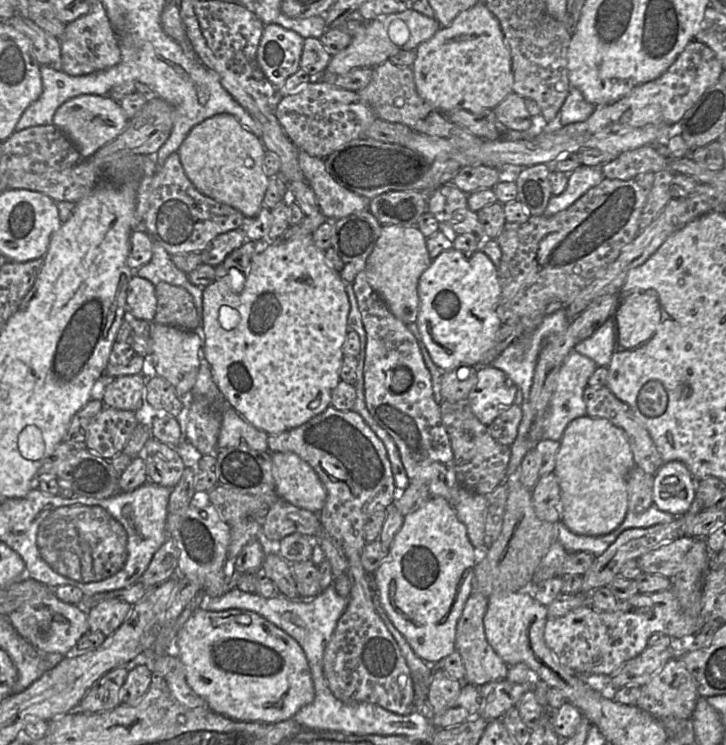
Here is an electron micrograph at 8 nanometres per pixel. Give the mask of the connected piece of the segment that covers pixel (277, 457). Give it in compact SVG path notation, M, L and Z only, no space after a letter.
M270 452L277 495L294 506L319 514L327 491L315 470L293 452Z

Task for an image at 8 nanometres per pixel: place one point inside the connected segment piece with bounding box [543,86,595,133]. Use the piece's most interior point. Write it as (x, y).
(575, 108)

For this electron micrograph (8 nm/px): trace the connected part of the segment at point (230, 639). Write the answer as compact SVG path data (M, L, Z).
M202 607L195 609L182 628L178 631L174 641L173 651L185 668L186 681L188 685L198 696L202 697L206 701L207 707L213 712L235 720L264 723L285 721L292 719L302 707L311 704L315 698L315 690L310 667L305 653L299 643L285 631L252 611L241 609L209 611Z

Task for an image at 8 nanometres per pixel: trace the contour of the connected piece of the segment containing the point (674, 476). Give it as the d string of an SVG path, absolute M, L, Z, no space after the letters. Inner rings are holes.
M681 461L664 463L654 475L653 504L675 516L687 513L696 497L696 483Z

